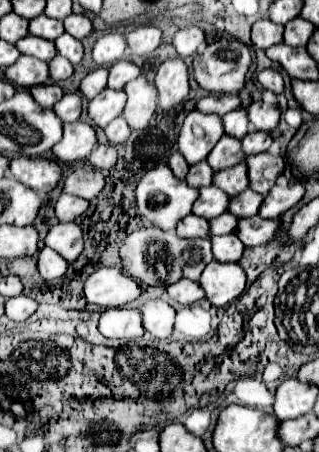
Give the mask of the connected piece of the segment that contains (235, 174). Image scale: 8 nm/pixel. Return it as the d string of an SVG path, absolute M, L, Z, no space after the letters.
M243 160L243 162L239 162L239 164L235 164L227 170L215 172L213 182L215 182L215 186L219 186L221 190L225 190L231 196L243 192L249 186L249 182L247 182L247 162Z

